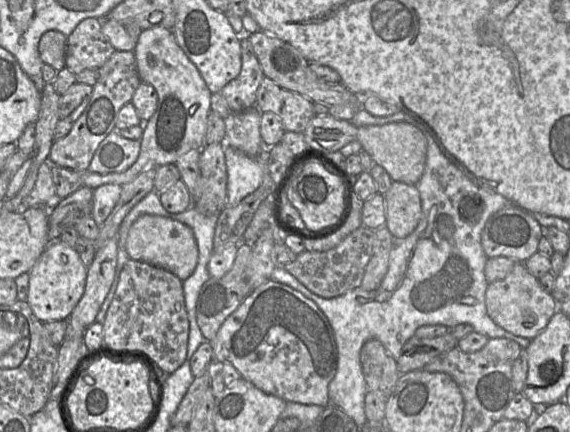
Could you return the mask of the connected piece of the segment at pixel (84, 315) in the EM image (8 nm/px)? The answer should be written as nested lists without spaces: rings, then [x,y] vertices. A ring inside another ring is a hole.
[[[117,235],[109,239],[106,244],[96,251],[93,262],[87,267],[85,290],[79,302],[68,318],[65,338],[83,338],[85,330],[96,322],[97,313],[104,302],[112,282],[117,266],[118,243]]]

